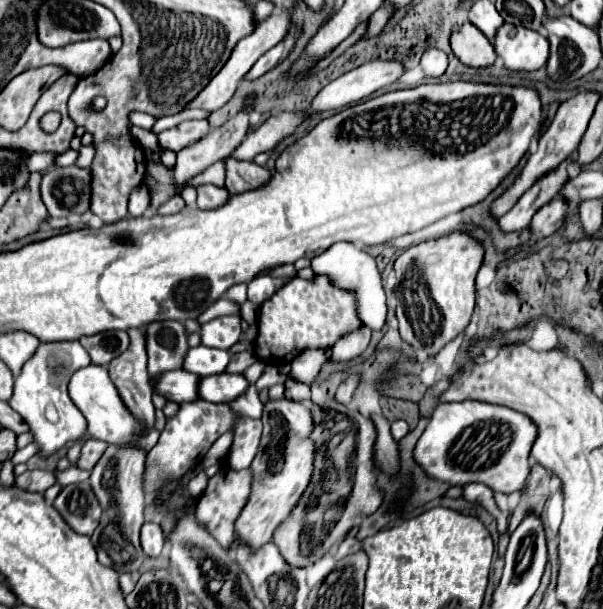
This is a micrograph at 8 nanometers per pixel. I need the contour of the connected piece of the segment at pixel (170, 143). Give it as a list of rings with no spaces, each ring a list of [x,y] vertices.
[[[188,120],[178,124],[176,128],[164,130],[158,134],[158,146],[162,150],[172,150],[172,152],[180,152],[182,148],[198,142],[200,138],[204,138],[210,132],[210,124],[208,120]]]

